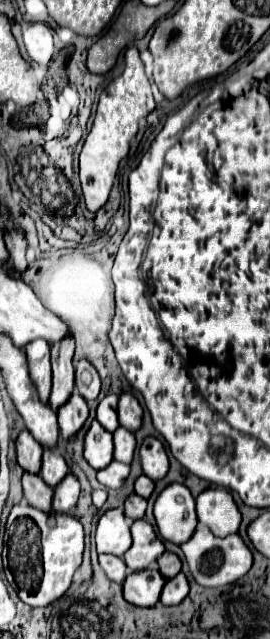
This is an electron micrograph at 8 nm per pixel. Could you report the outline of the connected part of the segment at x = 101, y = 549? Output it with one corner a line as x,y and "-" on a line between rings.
109,509
101,515
95,531
97,553
109,553
123,557
125,551
131,547
131,533
129,523
123,509

